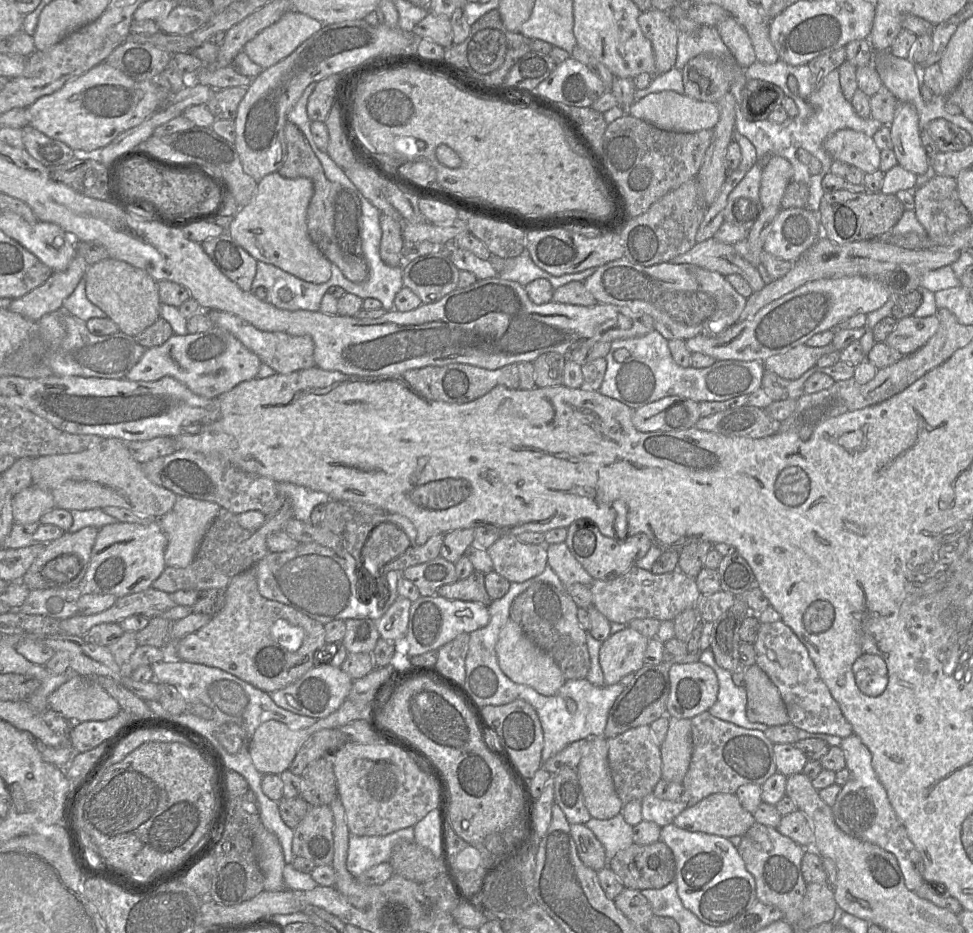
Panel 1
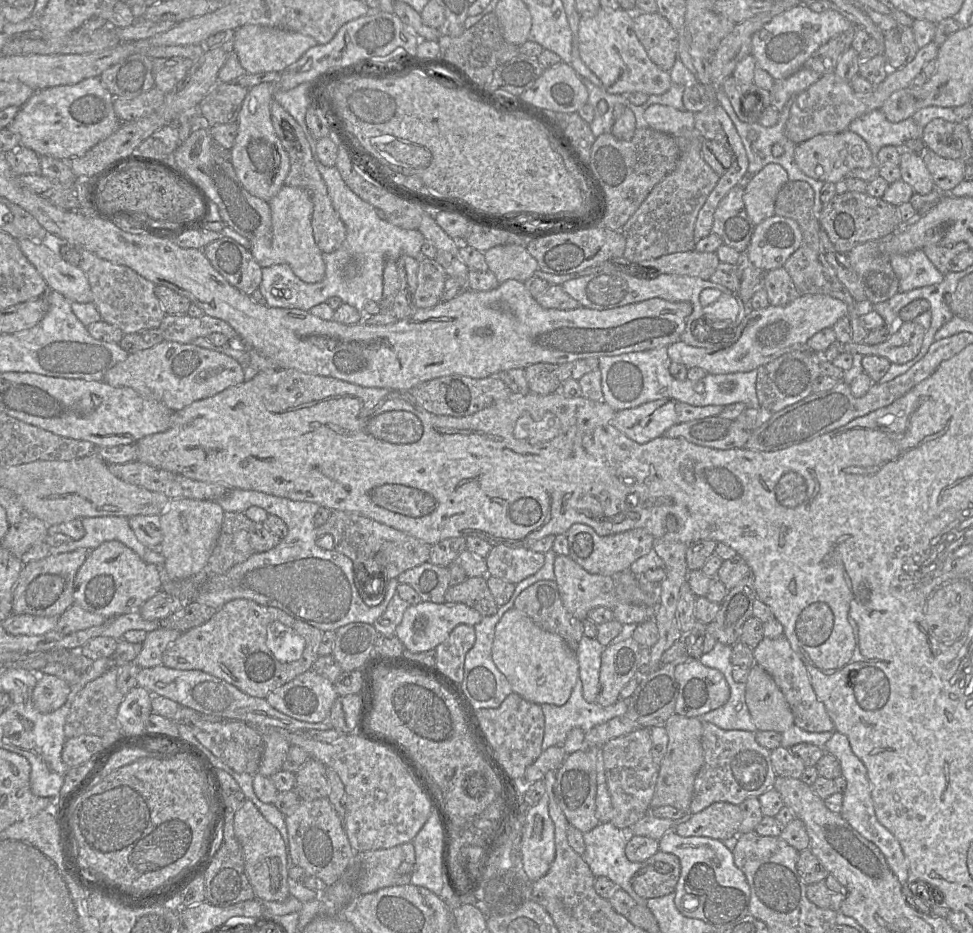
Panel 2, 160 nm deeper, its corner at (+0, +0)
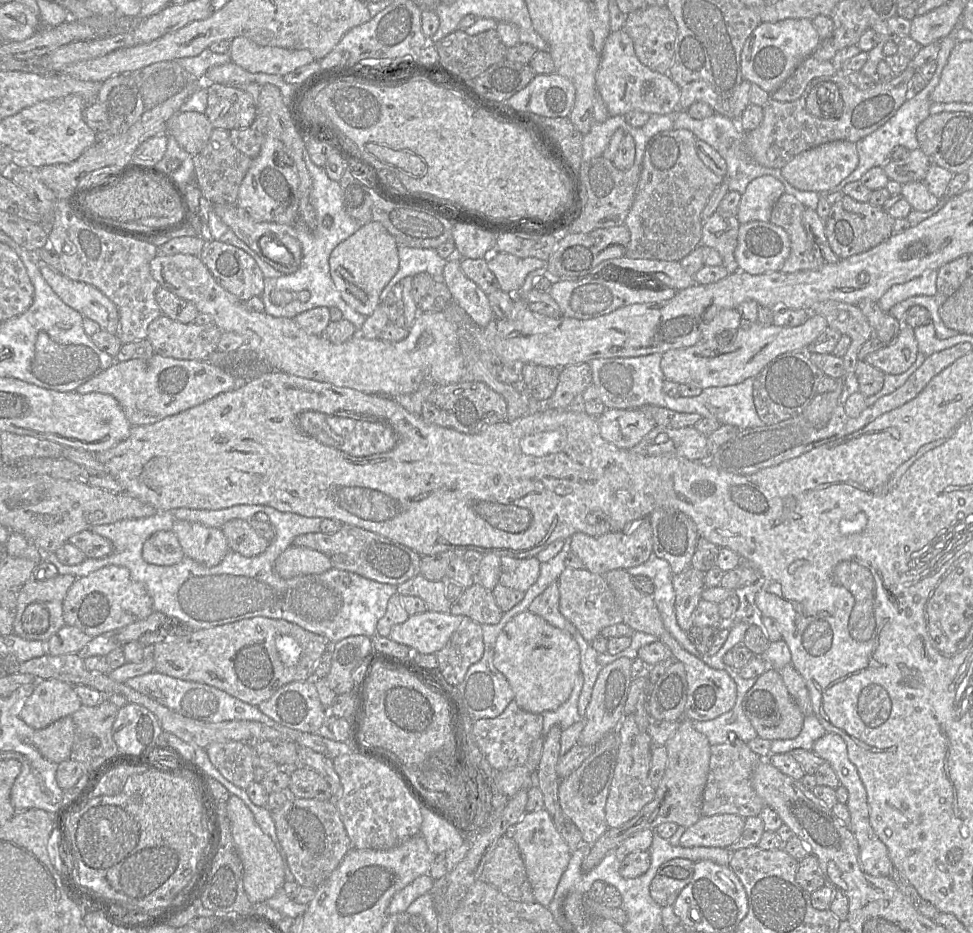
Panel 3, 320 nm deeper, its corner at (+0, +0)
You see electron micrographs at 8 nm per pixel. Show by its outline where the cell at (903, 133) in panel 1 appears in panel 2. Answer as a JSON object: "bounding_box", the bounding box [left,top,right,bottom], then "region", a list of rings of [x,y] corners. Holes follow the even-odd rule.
{"bounding_box":[900,151,936,195],"region":[[[902,151],[900,156],[901,179],[908,183],[915,193],[925,195],[936,188],[933,177],[919,154]]]}

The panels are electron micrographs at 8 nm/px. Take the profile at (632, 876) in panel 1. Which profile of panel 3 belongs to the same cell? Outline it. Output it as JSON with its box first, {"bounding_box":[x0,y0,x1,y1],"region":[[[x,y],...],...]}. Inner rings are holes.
{"bounding_box":[650,858,694,907],"region":[[[675,858],[663,863],[650,884],[650,895],[661,907],[674,904],[681,890],[691,881],[694,862]]]}

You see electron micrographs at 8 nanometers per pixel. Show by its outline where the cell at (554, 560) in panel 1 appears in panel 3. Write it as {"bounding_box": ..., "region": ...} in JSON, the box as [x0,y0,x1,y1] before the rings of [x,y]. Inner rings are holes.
{"bounding_box":[558,567,623,643],"region":[[[566,567],[559,576],[558,583],[560,612],[577,628],[586,641],[591,643],[605,627],[623,622],[621,608],[603,575],[592,573],[586,568]]]}

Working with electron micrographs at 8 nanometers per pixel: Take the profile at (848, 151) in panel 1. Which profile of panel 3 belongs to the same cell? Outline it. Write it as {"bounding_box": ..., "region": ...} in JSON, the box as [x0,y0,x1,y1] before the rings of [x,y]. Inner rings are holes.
{"bounding_box":[780,140,858,192],"region":[[[836,140],[803,151],[780,169],[783,178],[800,191],[826,192],[839,185],[858,166],[856,144]]]}

